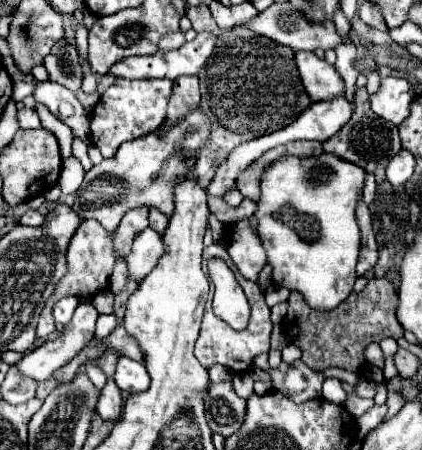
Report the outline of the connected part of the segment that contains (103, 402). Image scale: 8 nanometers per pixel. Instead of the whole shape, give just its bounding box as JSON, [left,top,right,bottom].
[96,380,122,420]

